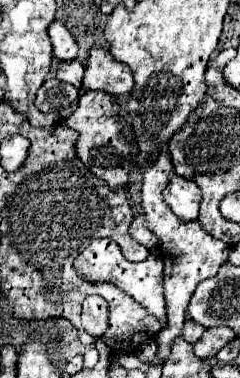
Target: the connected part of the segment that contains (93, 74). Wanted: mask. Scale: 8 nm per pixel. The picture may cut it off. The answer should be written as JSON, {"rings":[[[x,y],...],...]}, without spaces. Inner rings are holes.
{"rings":[[[91,48],[85,64],[85,76],[81,82],[83,90],[103,90],[109,94],[129,94],[135,86],[129,66],[115,62],[109,50]]]}

